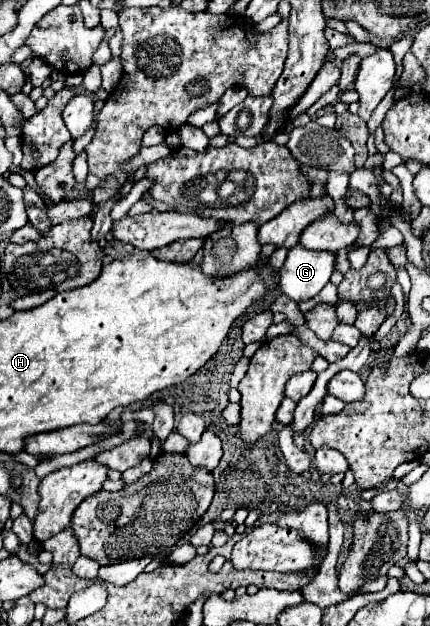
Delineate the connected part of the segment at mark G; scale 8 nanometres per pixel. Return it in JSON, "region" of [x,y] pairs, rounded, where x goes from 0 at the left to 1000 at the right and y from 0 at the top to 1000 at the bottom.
{"region":[[[688,391],[670,401],[670,411],[651,427],[651,465],[688,484],[716,481],[767,449],[772,433],[772,404],[716,401]]]}

